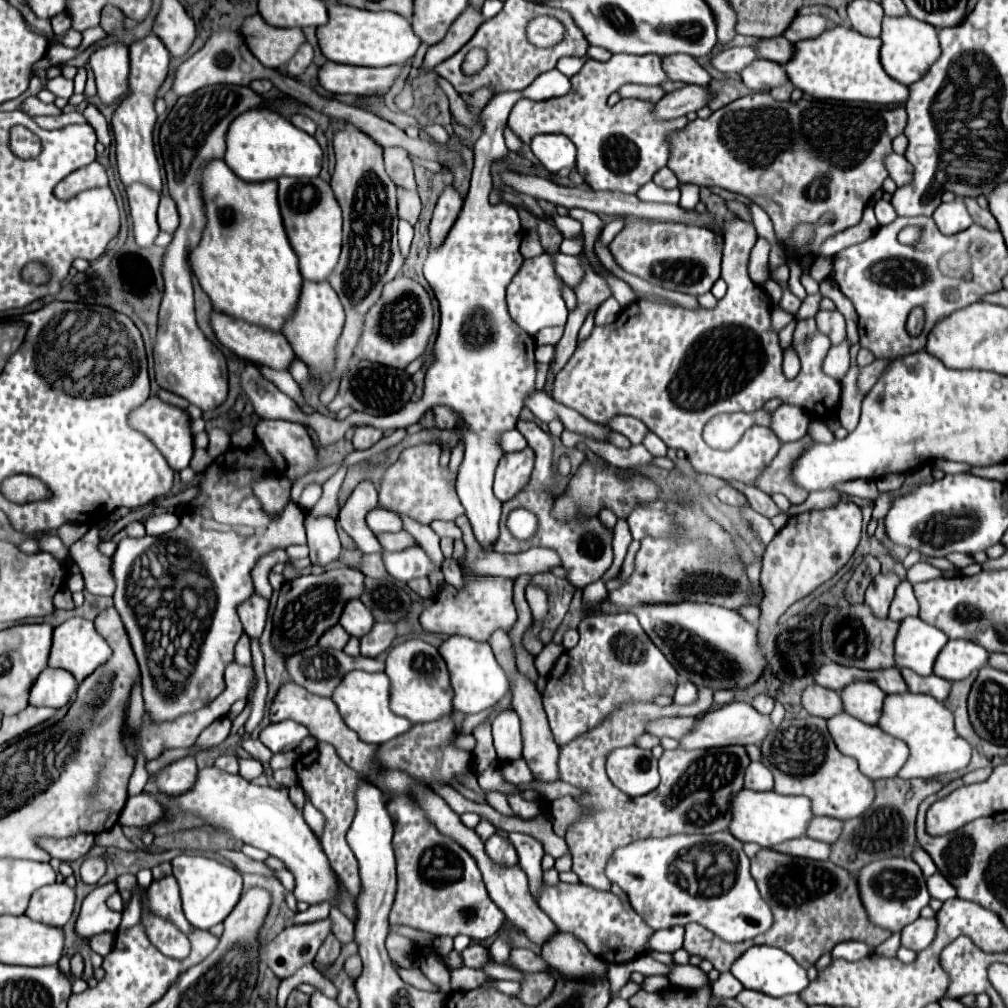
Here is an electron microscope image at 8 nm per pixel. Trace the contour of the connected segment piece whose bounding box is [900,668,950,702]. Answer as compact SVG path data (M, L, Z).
M900 668L900 672L902 672L902 678L906 680L908 692L930 694L930 696L934 696L940 702L950 694L950 682L944 680L944 678L940 678L940 676L936 676L936 674L918 676L916 672L912 672L908 668Z

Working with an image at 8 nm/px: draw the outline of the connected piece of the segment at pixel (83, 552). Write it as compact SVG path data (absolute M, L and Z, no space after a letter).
M97 526L90 528L86 536L82 536L69 548L69 556L79 566L90 594L112 596L116 588L111 572L112 560L98 550L99 533L100 528Z

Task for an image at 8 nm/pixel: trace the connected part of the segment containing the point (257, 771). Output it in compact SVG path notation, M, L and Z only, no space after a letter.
M250 758L248 760L240 760L242 764L240 764L240 774L242 776L246 776L246 780L256 780L256 778L260 778L262 774L264 774L264 768L262 768L262 764L248 764L250 762Z

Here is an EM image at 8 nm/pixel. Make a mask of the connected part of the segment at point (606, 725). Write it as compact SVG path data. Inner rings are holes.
M698 688L698 698L692 704L680 706L656 706L656 704L636 704L628 708L620 708L612 712L598 728L588 734L572 740L568 746L560 748L560 776L564 782L584 788L586 794L578 800L586 810L584 816L568 830L566 842L570 846L570 854L574 860L572 870L578 874L582 884L610 890L610 882L604 882L604 868L610 860L610 854L618 846L628 846L634 840L642 838L664 838L670 834L712 834L718 830L726 830L732 812L730 798L742 790L744 770L750 764L750 758L742 746L726 746L726 748L710 748L710 750L668 750L660 758L660 784L656 790L630 798L624 796L606 776L606 758L610 750L620 746L636 744L636 740L646 732L648 722L664 718L664 716L702 716L712 706L714 690ZM588 804L592 806L592 814L588 814Z

